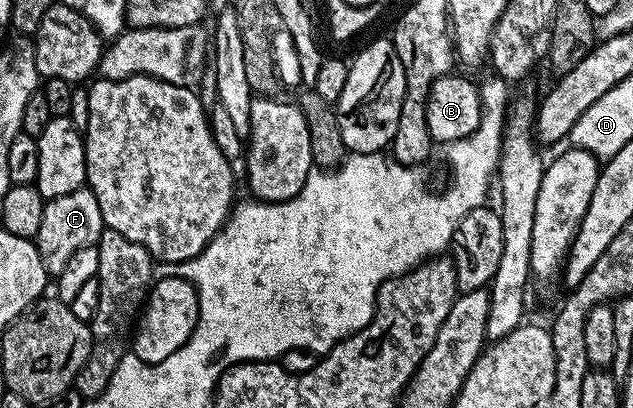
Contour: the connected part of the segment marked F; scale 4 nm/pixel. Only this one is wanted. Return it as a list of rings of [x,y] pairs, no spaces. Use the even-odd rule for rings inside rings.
[[[89,186],[72,190],[72,194],[60,194],[60,198],[46,201],[44,215],[40,217],[40,228],[34,235],[34,245],[40,254],[40,262],[44,262],[47,277],[57,278],[60,270],[68,266],[68,258],[76,250],[97,245],[102,236],[104,225],[100,214],[100,204],[96,202],[96,194],[92,194]]]

